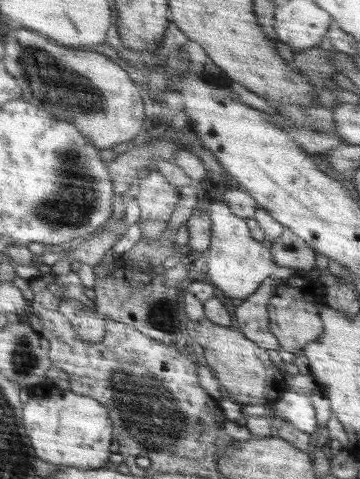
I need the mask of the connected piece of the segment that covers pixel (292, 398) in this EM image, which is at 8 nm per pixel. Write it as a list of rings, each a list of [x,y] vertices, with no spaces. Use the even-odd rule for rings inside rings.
[[[287,390],[276,402],[265,406],[251,403],[241,405],[242,416],[246,419],[250,416],[273,415],[306,433],[313,434],[319,428],[311,398],[305,394]]]

